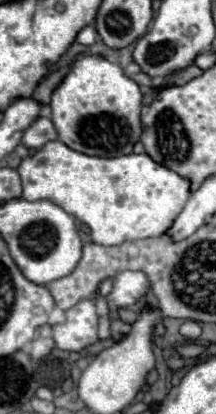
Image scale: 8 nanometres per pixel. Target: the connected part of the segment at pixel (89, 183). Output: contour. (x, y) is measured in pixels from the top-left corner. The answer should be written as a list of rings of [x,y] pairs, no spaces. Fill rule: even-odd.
[[[50,141],[36,155],[24,159],[18,167],[26,199],[46,199],[78,217],[92,229],[92,241],[98,245],[118,245],[134,239],[158,237],[172,227],[190,197],[190,181],[172,169],[152,161],[148,153],[130,153],[122,157],[90,157],[66,147],[62,141]]]

